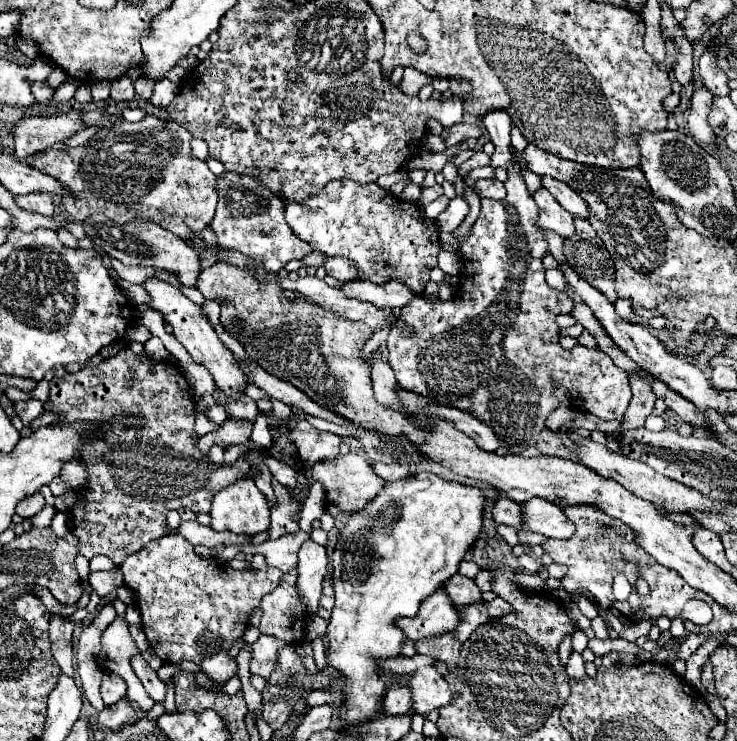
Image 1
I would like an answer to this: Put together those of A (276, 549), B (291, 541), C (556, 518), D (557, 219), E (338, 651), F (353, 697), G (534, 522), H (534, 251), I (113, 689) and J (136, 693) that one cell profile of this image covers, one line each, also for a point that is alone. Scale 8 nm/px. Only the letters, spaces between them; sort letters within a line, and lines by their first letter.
A B
C G
D
E F
H
I
J

